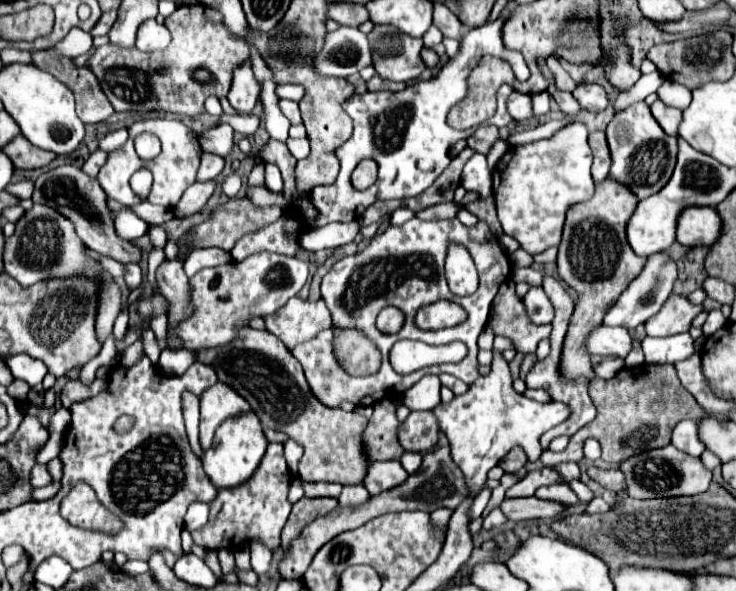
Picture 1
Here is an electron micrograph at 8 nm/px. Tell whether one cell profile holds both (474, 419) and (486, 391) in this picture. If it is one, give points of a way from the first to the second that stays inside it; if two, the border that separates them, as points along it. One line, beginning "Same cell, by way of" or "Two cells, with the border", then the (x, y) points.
Same cell, by way of (486, 410)

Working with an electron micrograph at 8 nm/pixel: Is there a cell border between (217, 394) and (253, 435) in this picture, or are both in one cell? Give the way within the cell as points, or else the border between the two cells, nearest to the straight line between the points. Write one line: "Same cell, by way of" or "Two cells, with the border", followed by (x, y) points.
Two cells, with the border (203, 451), (207, 451), (212, 446), (214, 433), (224, 421), (229, 420), (230, 417), (241, 416), (241, 414), (251, 410)

